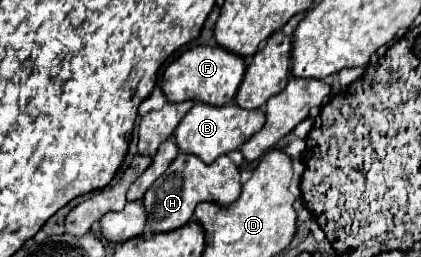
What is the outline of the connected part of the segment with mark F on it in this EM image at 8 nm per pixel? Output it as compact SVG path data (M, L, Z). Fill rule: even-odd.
M193 47L181 53L163 73L161 91L169 103L201 101L215 107L223 107L235 99L235 93L245 75L243 57L225 51L223 47Z

